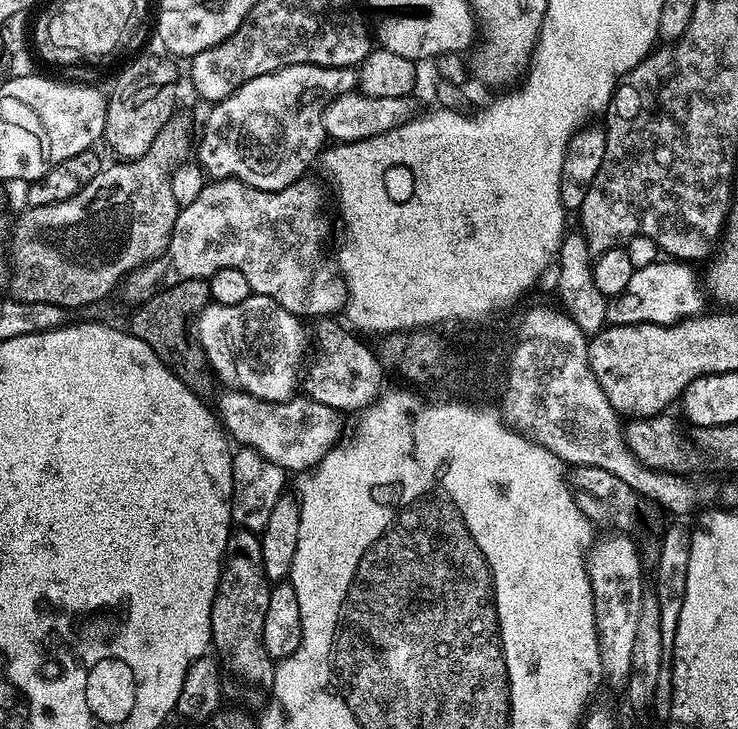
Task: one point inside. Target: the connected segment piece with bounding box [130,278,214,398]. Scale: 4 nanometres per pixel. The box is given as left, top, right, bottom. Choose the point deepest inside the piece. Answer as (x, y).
(168, 322)

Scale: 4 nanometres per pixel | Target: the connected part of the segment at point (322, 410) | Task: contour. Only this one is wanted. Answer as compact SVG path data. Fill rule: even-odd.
M224 391L228 392L220 396L218 416L225 433L237 445L253 448L289 473L315 468L331 448L341 443L345 417L330 406L322 406L322 402L309 400L307 395L300 394L291 400L263 400L249 392Z

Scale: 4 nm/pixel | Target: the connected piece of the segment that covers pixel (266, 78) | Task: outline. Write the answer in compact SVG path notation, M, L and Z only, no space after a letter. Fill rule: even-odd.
M295 64L250 78L234 94L209 107L212 109L204 120L204 133L198 136L200 164L212 180L241 180L267 192L277 192L295 180L303 180L307 173L304 171L315 160L317 163L325 147L326 106L357 88L356 68L327 68L317 64Z

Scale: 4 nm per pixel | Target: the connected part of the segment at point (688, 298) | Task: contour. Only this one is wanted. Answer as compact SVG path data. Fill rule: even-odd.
M657 260L652 265L638 268L627 290L609 299L607 320L610 326L638 324L675 324L679 319L697 315L702 302L702 290L687 263L677 260Z

